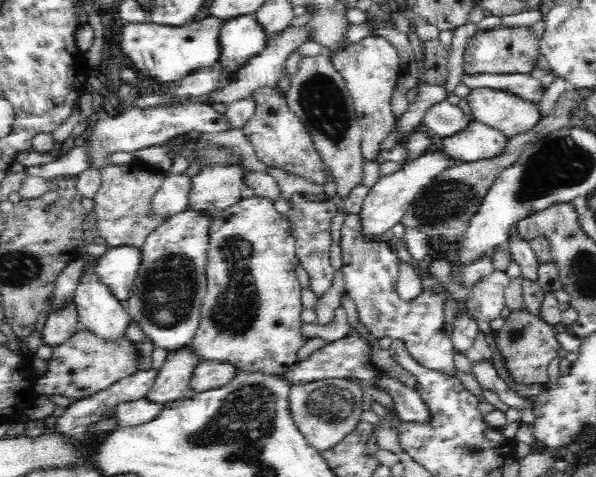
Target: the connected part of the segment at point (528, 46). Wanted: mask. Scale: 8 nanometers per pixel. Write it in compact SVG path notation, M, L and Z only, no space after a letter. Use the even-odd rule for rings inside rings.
M527 27L479 30L468 39L463 54L463 68L467 74L489 73L495 75L527 74L541 53L539 42Z

